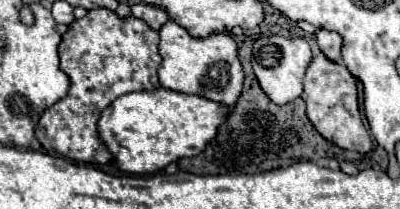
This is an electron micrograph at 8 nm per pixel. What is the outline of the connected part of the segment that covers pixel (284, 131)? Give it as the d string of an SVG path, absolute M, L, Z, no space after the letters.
M244 41L240 47L240 61L244 67L244 89L234 105L228 121L220 125L218 135L208 143L208 147L194 159L188 161L188 171L192 173L242 173L250 165L260 165L262 161L268 159L308 159L308 161L318 161L322 157L330 159L336 157L340 163L342 161L356 161L362 159L362 155L340 149L338 145L326 141L310 123L306 117L306 105L302 99L296 99L286 105L276 105L268 99L268 95L262 91L258 85L258 79L252 71L252 41Z

